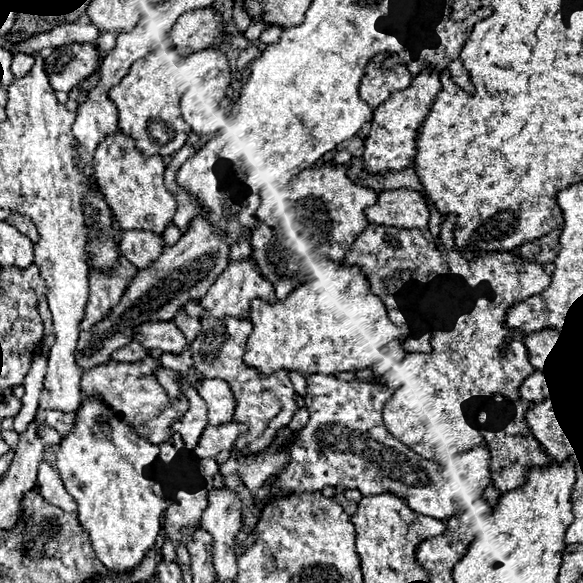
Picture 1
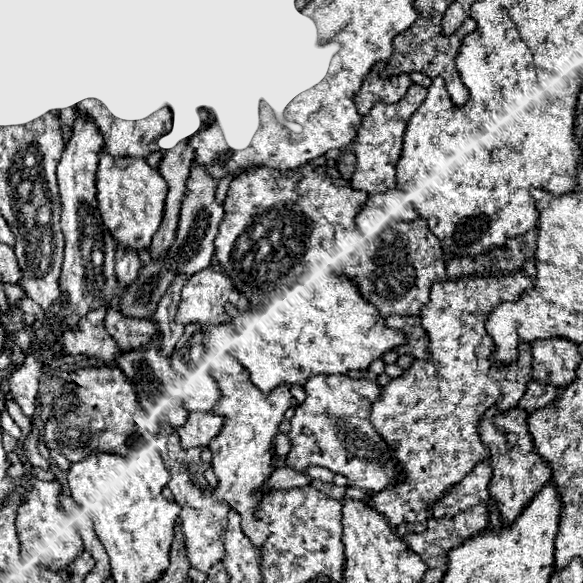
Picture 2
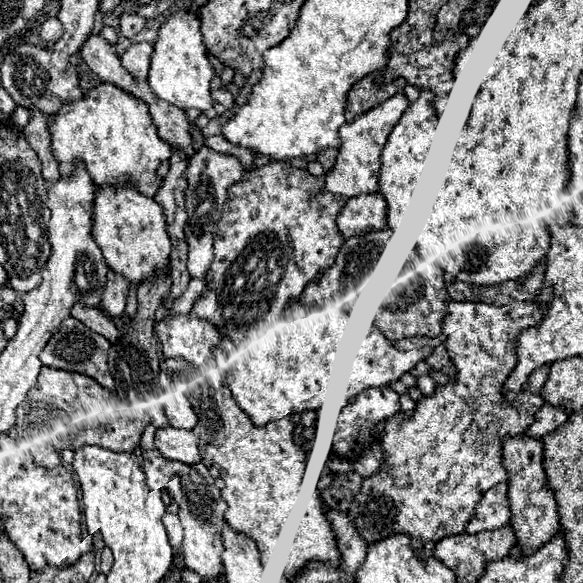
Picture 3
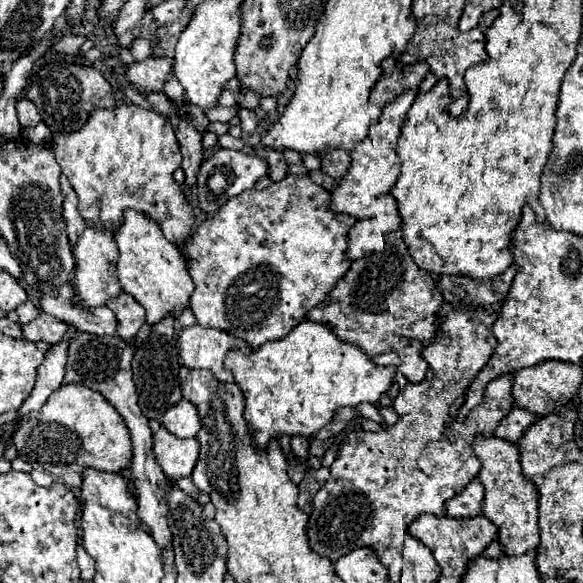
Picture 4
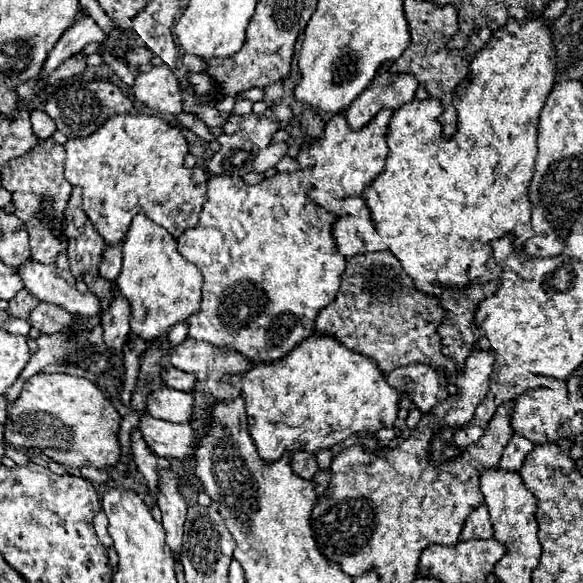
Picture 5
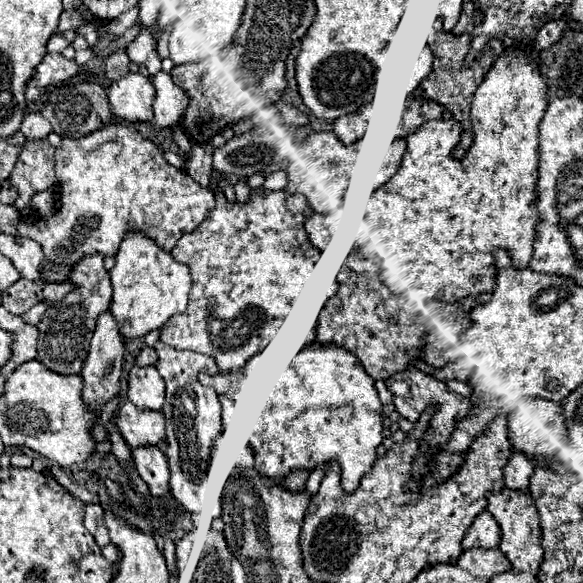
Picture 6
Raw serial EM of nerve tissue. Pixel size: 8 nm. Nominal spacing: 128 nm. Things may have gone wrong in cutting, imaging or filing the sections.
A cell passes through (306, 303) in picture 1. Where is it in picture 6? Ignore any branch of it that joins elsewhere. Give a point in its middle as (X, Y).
(319, 405)

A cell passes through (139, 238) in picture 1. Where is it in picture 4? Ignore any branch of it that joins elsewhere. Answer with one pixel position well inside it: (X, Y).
(130, 317)

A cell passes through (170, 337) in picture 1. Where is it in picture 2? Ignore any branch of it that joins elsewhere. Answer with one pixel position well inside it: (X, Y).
(130, 334)

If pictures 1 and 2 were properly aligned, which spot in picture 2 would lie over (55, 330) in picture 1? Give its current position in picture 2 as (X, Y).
(48, 338)

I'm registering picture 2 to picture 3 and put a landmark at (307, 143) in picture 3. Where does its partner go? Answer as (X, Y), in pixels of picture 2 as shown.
(314, 140)

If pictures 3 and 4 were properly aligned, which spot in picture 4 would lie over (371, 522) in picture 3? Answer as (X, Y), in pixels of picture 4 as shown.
(346, 523)

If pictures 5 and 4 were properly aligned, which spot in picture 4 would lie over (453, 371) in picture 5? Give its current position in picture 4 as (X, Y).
(436, 353)

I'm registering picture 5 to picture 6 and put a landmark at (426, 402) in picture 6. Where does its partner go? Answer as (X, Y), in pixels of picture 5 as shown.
(428, 403)

